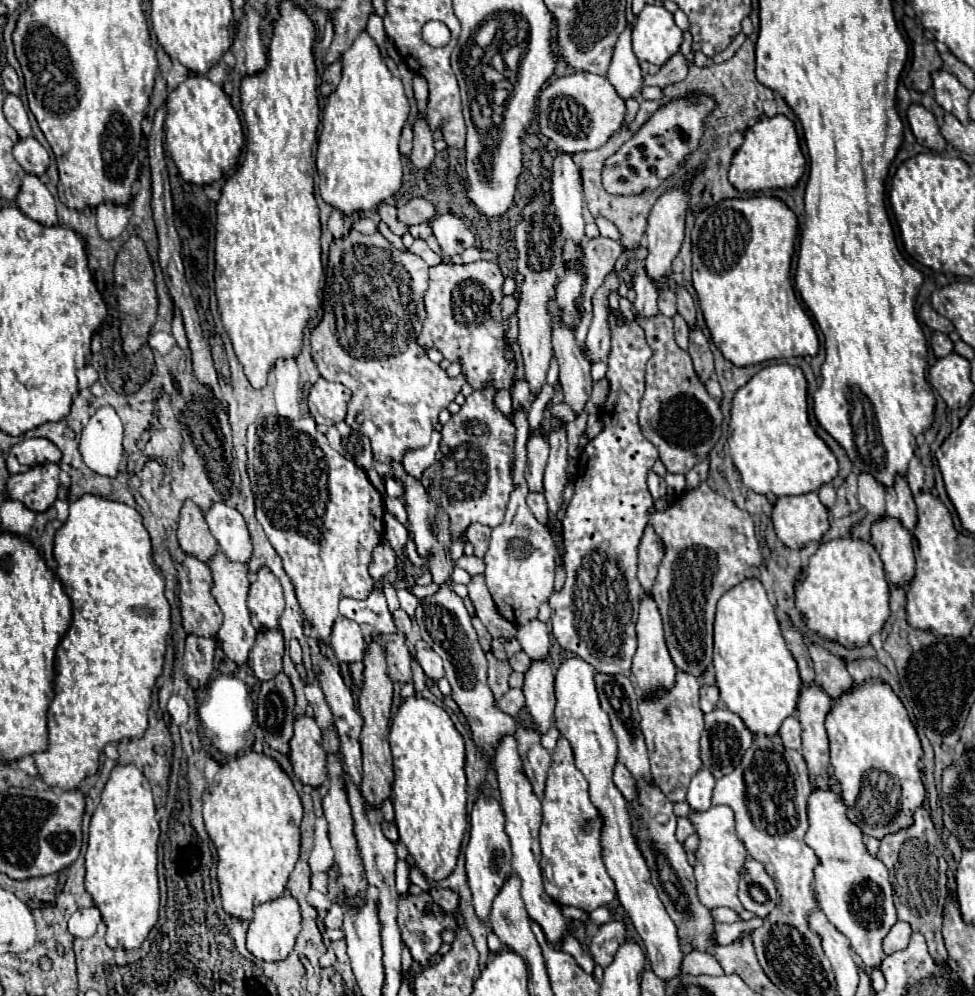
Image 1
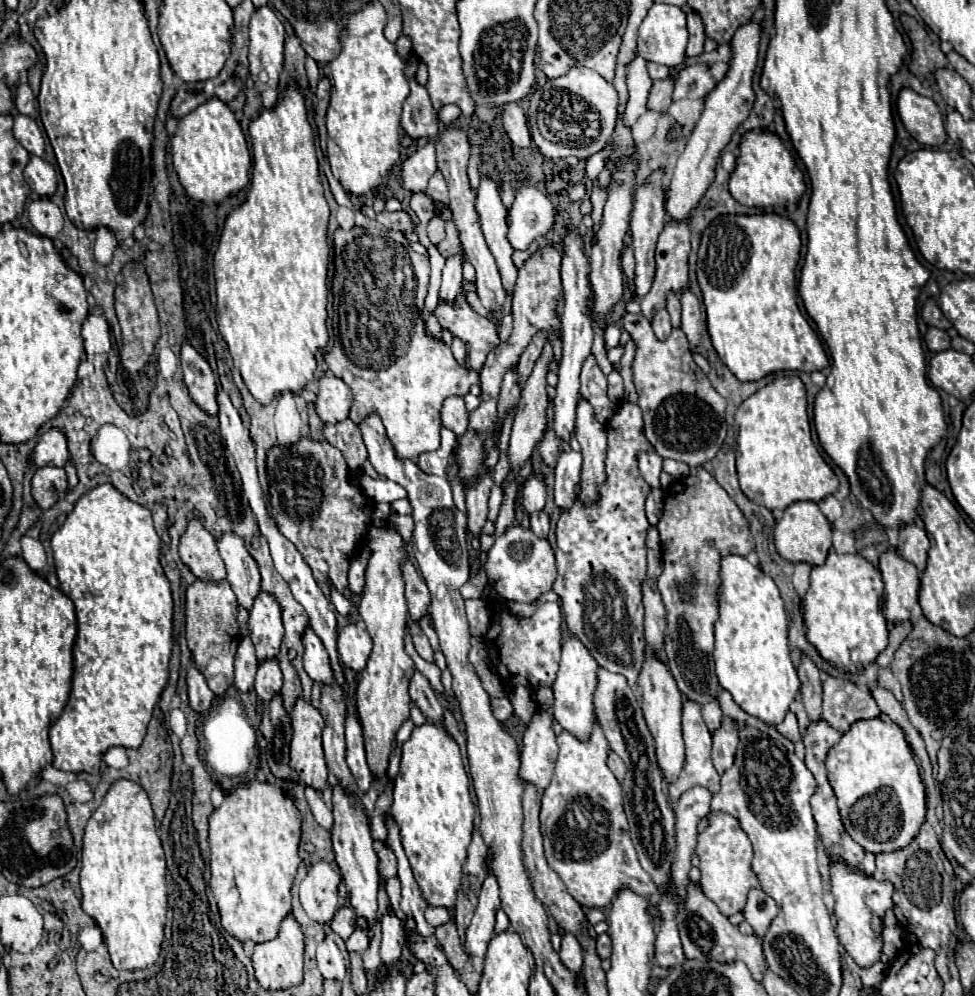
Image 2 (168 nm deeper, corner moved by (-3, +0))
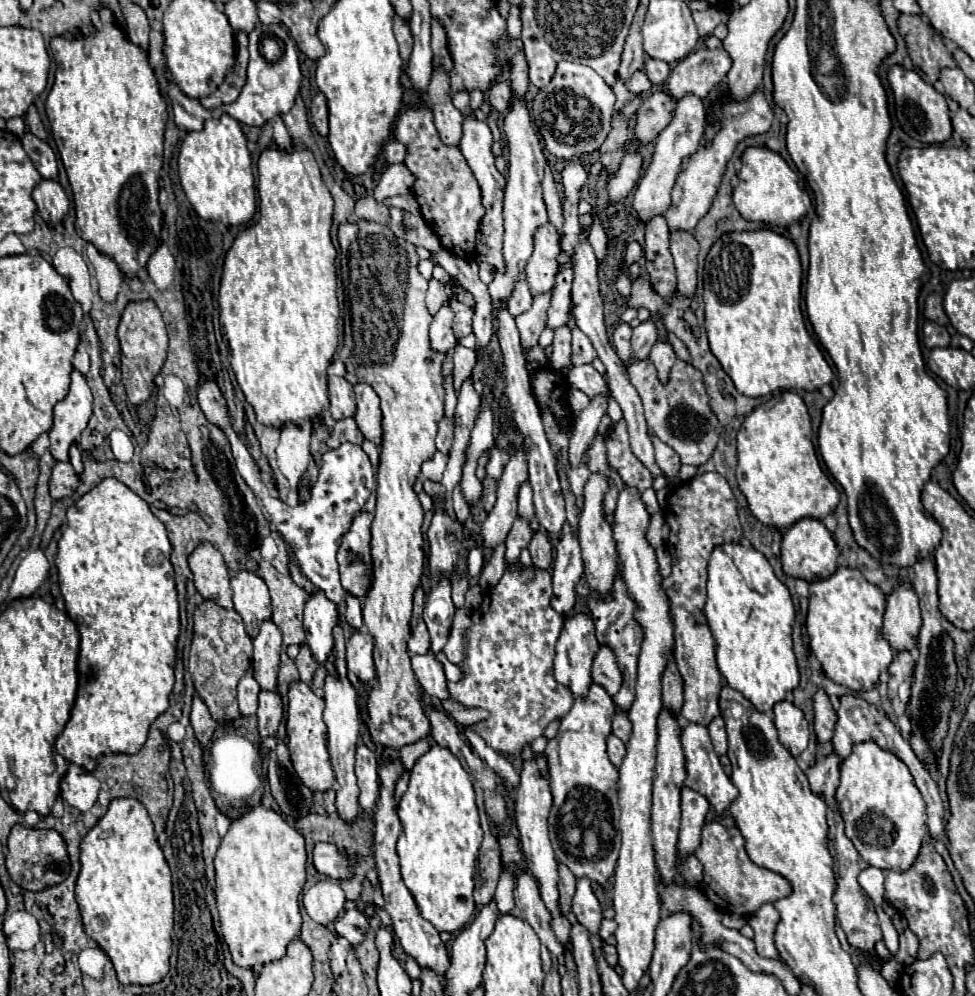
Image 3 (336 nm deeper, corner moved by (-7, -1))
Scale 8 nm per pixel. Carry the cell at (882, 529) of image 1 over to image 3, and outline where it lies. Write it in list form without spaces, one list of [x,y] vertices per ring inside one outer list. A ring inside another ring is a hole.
[[[901,583],[887,595],[887,609],[883,621],[883,637],[895,651],[911,649],[921,627],[919,599],[909,583]]]

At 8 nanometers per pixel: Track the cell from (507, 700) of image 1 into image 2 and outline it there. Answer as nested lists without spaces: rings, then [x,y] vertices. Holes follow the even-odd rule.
[[[491,698],[491,710],[497,720],[507,720],[513,714],[513,706],[509,698]]]

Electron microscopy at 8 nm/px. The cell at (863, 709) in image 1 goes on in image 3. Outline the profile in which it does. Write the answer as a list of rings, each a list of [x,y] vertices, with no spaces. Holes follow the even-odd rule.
[[[875,741],[855,743],[851,755],[841,763],[841,783],[837,787],[835,799],[845,821],[845,835],[869,865],[891,871],[905,871],[913,865],[913,859],[917,859],[919,847],[927,835],[927,813],[925,801],[913,781],[913,775],[909,773],[907,765],[897,759],[897,755],[881,749]]]

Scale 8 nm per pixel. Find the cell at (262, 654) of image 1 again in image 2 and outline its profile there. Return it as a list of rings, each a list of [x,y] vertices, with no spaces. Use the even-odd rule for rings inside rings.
[[[265,660],[263,664],[259,664],[257,676],[255,676],[255,694],[261,704],[267,706],[271,698],[279,694],[281,684],[283,684],[283,676],[277,660]]]

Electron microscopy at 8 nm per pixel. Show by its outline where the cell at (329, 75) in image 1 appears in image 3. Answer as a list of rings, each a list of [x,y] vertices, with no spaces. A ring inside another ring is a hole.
[[[317,93],[313,97],[313,105],[311,105],[311,121],[315,125],[315,129],[325,137],[329,133],[329,125],[327,125],[327,99],[323,93]]]

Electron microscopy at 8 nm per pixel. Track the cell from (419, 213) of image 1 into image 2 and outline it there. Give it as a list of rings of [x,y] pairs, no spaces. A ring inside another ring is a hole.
[[[383,210],[383,212],[379,212],[377,216],[375,216],[375,222],[377,224],[381,224],[381,226],[385,226],[385,228],[391,228],[391,230],[401,230],[401,232],[411,232],[411,230],[415,230],[415,224],[411,222],[411,218],[409,218],[409,214],[407,212],[387,212],[387,210]]]

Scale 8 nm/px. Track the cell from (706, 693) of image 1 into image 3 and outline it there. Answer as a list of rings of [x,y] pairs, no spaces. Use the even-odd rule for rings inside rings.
[[[717,715],[711,723],[709,723],[709,735],[715,747],[717,755],[723,755],[727,751],[727,731],[725,731],[725,721],[721,715]]]

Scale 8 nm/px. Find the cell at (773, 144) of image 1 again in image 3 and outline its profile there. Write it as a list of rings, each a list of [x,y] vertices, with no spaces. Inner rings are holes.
[[[747,147],[741,155],[741,163],[743,163],[743,167],[739,171],[739,183],[733,189],[733,203],[745,219],[761,221],[761,223],[767,223],[767,225],[787,227],[787,225],[791,225],[791,221],[797,221],[807,213],[807,209],[811,207],[809,193],[801,187],[799,175],[785,163],[785,159],[779,153],[775,153],[767,147]]]

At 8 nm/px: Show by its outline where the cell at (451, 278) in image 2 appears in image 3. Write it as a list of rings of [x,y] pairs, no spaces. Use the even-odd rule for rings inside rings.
[[[451,299],[445,301],[445,305],[439,309],[439,313],[433,317],[431,329],[429,329],[429,339],[431,347],[435,351],[449,351],[457,345],[457,337],[453,333],[453,307]]]

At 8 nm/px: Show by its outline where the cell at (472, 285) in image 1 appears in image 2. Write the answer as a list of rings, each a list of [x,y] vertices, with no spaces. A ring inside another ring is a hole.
[[[463,294],[457,298],[455,306],[439,304],[435,308],[435,316],[443,328],[449,328],[453,336],[467,342],[469,366],[479,372],[487,354],[499,344],[497,326],[491,320],[475,314],[465,302]]]

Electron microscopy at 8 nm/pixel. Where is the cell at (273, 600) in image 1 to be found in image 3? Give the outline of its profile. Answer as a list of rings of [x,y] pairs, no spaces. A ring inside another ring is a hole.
[[[265,619],[259,635],[253,639],[253,669],[261,689],[273,689],[277,685],[281,643],[281,629],[273,623],[273,619]]]

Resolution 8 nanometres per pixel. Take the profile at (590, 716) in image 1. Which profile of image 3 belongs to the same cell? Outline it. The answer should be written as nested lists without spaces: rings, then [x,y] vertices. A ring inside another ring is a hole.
[[[575,615],[565,621],[561,637],[557,641],[557,655],[555,655],[555,679],[561,685],[567,685],[573,697],[587,697],[591,687],[591,665],[599,651],[599,643],[595,639],[593,621],[587,615]]]

